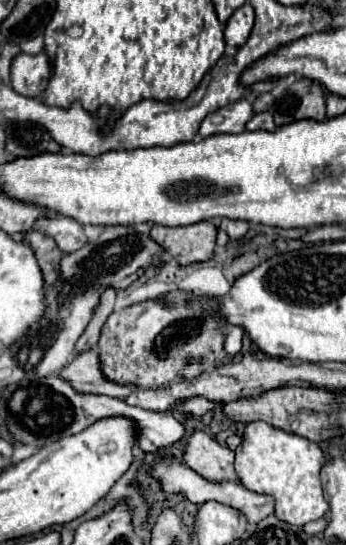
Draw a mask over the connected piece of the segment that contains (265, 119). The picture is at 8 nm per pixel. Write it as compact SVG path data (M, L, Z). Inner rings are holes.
M266 111L266 113L258 113L258 115L254 115L254 117L248 121L246 129L248 129L248 131L258 131L258 129L262 129L262 131L274 131L276 125L274 125L272 115Z

